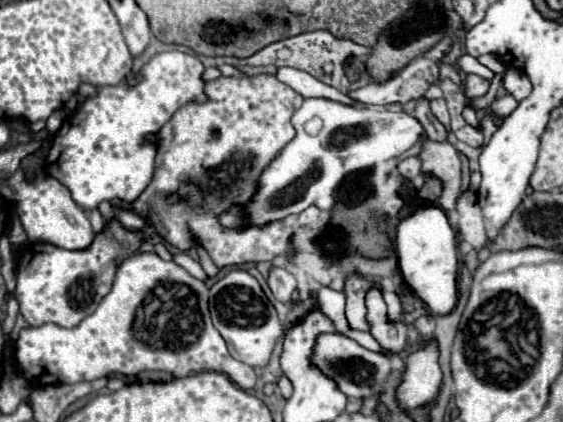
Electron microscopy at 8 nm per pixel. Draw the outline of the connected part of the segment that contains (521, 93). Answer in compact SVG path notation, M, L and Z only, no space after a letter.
M514 68L506 70L502 84L516 100L524 100L532 92L532 84L530 84L528 76L522 70L514 70Z

